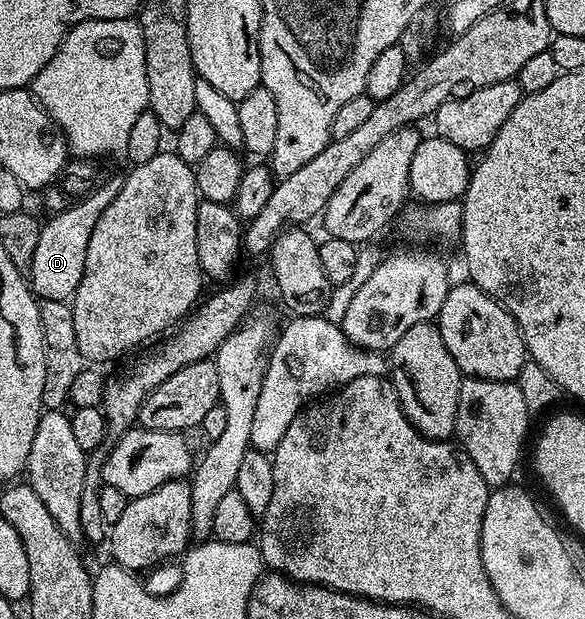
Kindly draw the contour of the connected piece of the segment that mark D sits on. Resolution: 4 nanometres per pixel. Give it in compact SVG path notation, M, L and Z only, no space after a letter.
M124 172L115 173L112 176L110 174L103 181L100 190L86 194L83 198L78 200L80 201L79 203L71 207L70 205L66 206L59 212L52 214L51 216L53 217L48 222L45 221L42 224L39 230L36 254L33 257L33 263L31 264L31 271L29 274L32 290L38 298L42 300L57 299L58 301L67 301L74 296L77 286L80 285L81 275L84 274L85 256L89 247L89 238L102 212L105 211L105 208L109 207L109 204L113 203L118 192L123 188L125 177L126 174Z

